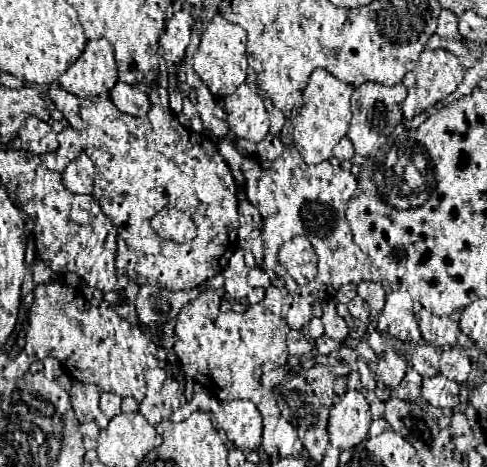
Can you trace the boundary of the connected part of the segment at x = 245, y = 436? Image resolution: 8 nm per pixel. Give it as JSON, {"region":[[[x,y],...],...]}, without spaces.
{"region":[[[221,400],[215,422],[227,438],[243,450],[255,450],[261,444],[261,418],[251,400]]]}

